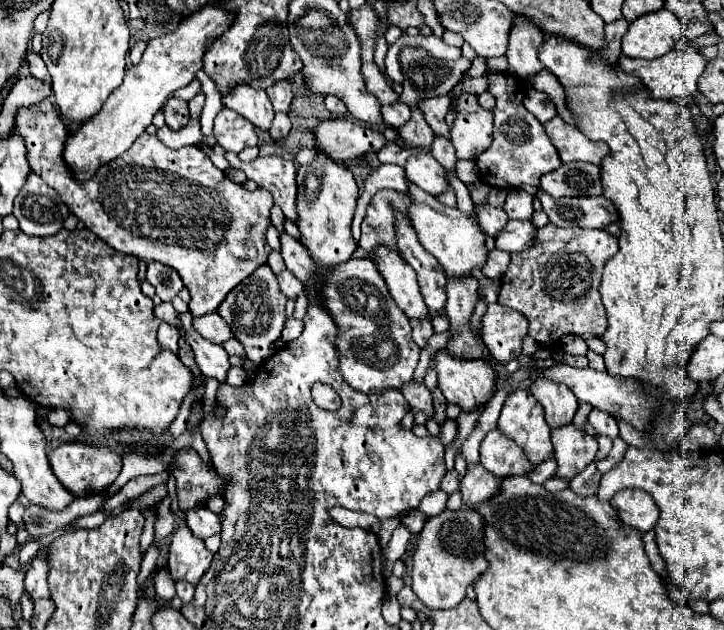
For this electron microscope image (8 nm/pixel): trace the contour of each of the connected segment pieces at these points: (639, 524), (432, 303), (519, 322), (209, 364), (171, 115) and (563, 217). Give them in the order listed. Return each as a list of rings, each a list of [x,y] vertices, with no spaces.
[[[640,489],[618,491],[610,499],[610,505],[616,509],[618,519],[628,527],[634,527],[638,531],[650,531],[656,525],[658,507],[646,491]]]
[[[398,221],[398,247],[402,249],[404,259],[414,267],[424,301],[430,309],[430,313],[438,313],[444,309],[446,303],[446,275],[444,269],[440,269],[440,263],[424,247],[420,245],[416,231],[408,227],[406,221]]]
[[[500,303],[488,305],[480,319],[482,341],[498,363],[508,363],[522,353],[522,339],[528,331],[528,319]]]
[[[190,313],[180,315],[180,319],[182,319],[182,329],[188,333],[186,341],[190,343],[192,351],[194,351],[194,359],[196,359],[202,375],[214,377],[218,383],[226,383],[226,373],[230,369],[230,363],[228,363],[228,353],[224,351],[224,347],[200,337],[200,333],[192,327]]]
[[[170,97],[170,99],[166,101],[166,105],[162,107],[162,113],[164,113],[164,117],[166,117],[166,125],[168,125],[172,131],[178,131],[178,129],[186,127],[188,121],[190,121],[188,103],[182,101],[182,99]]]
[[[538,191],[536,197],[542,201],[544,213],[556,227],[604,229],[618,221],[618,213],[612,201],[604,195],[586,199],[552,199],[548,193]]]

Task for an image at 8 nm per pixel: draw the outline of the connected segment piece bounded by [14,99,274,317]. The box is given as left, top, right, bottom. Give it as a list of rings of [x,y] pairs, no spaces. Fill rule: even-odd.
[[[42,101],[32,107],[24,107],[16,115],[16,127],[28,149],[30,169],[40,175],[56,193],[68,203],[72,215],[76,215],[92,233],[104,239],[116,251],[144,259],[146,263],[158,261],[176,269],[188,287],[192,301],[190,313],[194,317],[204,313],[214,313],[224,297],[252,271],[262,267],[268,261],[270,247],[264,239],[266,229],[270,227],[270,209],[274,199],[268,191],[256,189],[248,191],[244,185],[230,181],[220,169],[212,165],[208,155],[192,145],[182,149],[170,149],[158,141],[156,135],[140,135],[134,145],[120,155],[114,163],[108,163],[98,169],[98,173],[84,183],[78,183],[62,159],[62,149],[68,139],[68,129],[62,123],[58,111],[50,101]]]

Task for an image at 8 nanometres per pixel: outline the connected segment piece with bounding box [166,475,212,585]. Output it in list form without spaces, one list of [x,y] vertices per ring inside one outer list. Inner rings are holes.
[[[174,475],[168,478],[168,495],[172,499],[172,511],[176,511],[182,520],[180,527],[172,535],[172,545],[170,545],[170,557],[168,557],[168,567],[172,573],[174,581],[188,581],[196,585],[200,577],[208,571],[212,553],[206,549],[202,539],[196,539],[188,527],[186,527],[186,515],[178,509],[178,498]]]

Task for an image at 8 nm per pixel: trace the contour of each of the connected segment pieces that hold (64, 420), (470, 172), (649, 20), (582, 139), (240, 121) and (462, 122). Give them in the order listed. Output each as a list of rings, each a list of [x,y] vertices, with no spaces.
[[[50,409],[48,411],[48,415],[44,417],[46,419],[46,423],[50,423],[51,425],[64,427],[68,424],[68,411],[66,409]]]
[[[458,161],[458,179],[462,183],[476,183],[478,181],[478,167],[474,161]]]
[[[668,9],[634,19],[624,33],[622,53],[628,57],[656,59],[684,37],[682,21]]]
[[[554,117],[544,123],[544,129],[552,141],[552,145],[558,149],[560,159],[564,163],[568,161],[584,161],[594,163],[600,167],[602,159],[610,153],[608,145],[602,141],[590,141],[582,131],[562,121],[562,117]]]
[[[222,107],[222,111],[216,115],[214,139],[226,151],[234,153],[240,153],[247,147],[256,147],[259,141],[256,127],[242,115],[230,115],[226,107]]]
[[[458,93],[452,101],[456,111],[456,121],[452,125],[452,145],[456,149],[458,159],[476,159],[486,147],[492,143],[492,111],[486,111],[478,103],[478,95],[474,93]]]

